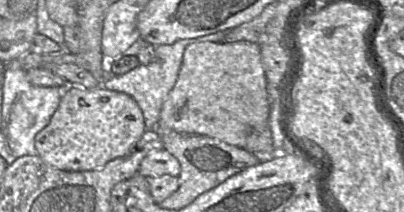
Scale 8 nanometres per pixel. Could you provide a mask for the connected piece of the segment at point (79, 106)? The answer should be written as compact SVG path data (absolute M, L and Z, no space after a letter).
M98 86L94 89L67 87L64 89L60 104L53 114L49 124L36 135L35 148L37 150L37 156L40 157L43 162L56 169L69 172L91 171L103 167L111 160L126 156L136 146L136 144L140 141L146 131L147 129L145 127L145 122L141 109L139 108L135 100L127 94L107 90L101 86Z

